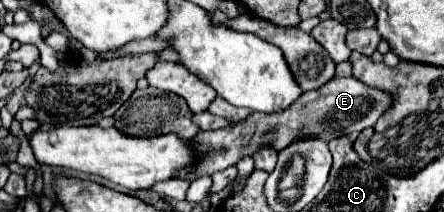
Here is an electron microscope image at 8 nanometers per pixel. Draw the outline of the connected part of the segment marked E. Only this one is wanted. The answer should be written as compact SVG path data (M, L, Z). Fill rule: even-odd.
M334 76L328 84L318 90L304 92L290 108L274 114L250 114L246 120L234 124L232 128L212 130L212 132L198 132L192 140L196 148L196 168L192 172L180 172L178 178L194 180L198 176L212 176L212 172L220 172L228 168L228 164L236 164L242 156L252 156L256 144L272 144L276 150L288 146L292 140L300 136L324 136L324 140L332 140L336 136L362 132L376 124L378 116L392 108L390 92L380 88L372 88L362 80L338 78Z

